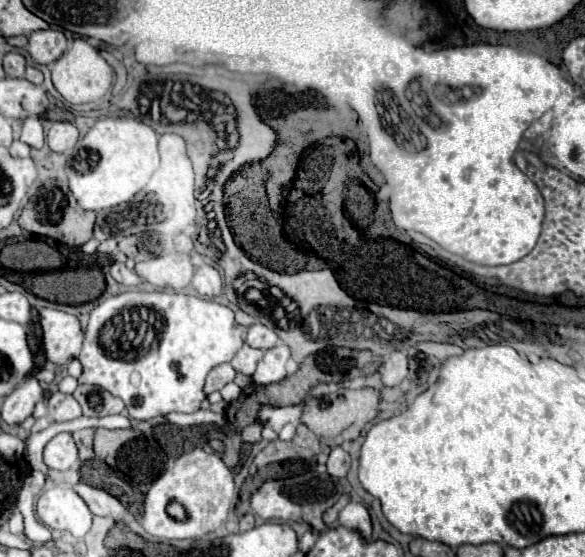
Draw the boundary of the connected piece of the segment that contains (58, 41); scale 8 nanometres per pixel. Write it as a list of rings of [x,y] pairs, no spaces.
[[[37,30],[29,36],[29,54],[37,64],[55,62],[67,48],[67,38],[59,30]]]

